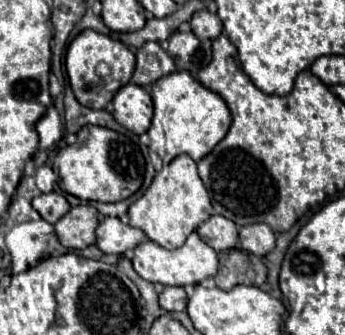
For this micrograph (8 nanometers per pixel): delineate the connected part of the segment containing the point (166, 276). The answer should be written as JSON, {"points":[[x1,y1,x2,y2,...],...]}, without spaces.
{"points":[[192,233,182,247,172,249,172,251,160,247,160,245,154,243,154,241,140,243,140,245,134,249,132,265,134,265,136,273,138,273,142,279,150,281,150,283,162,283,164,286,178,285,184,287,188,299,194,295,194,291,196,291,198,285,208,287,208,289,217,287,213,277,216,275,216,271,218,271,218,255,216,255,216,251,214,251,208,243,204,243,204,241,200,239,198,233]]}

